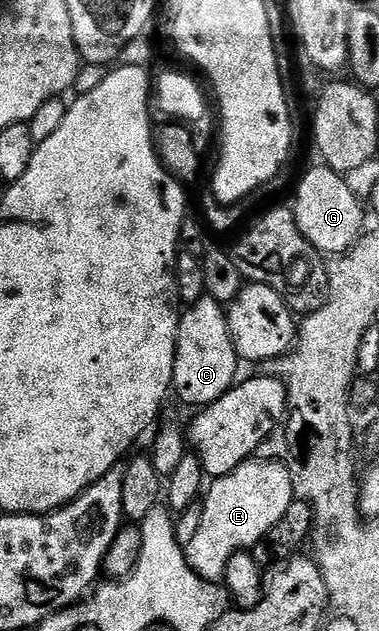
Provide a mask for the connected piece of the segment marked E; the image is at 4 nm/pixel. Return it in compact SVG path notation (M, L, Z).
M253 458L238 466L230 474L217 476L207 485L202 496L202 523L198 525L198 534L186 546L188 565L194 569L202 579L209 582L220 582L224 579L226 562L234 558L236 552L251 550L267 537L270 530L278 528L282 514L294 498L290 470L279 459L260 460Z

